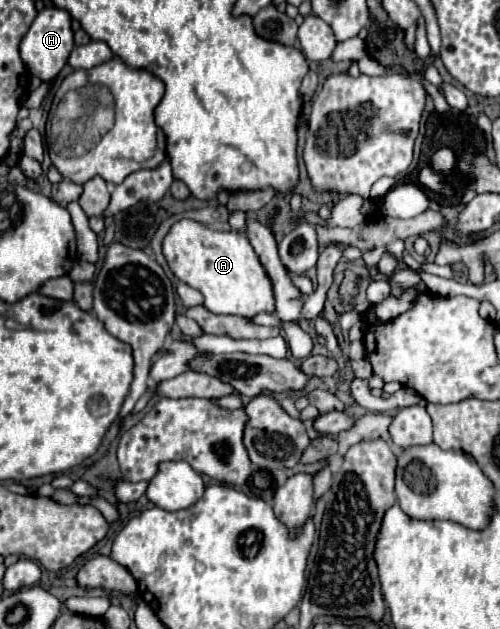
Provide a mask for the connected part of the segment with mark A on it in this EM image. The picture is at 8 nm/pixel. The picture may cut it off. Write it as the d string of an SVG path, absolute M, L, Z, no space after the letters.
M178 220L170 228L168 236L164 238L164 256L168 260L170 270L174 272L174 276L178 280L190 284L192 288L196 288L204 294L204 306L210 312L236 314L236 316L246 316L246 318L250 318L258 312L268 312L268 314L276 312L276 300L272 296L272 282L270 282L264 266L260 264L260 258L254 252L252 244L240 232L234 232L234 230L218 232L218 230L204 228L200 222L194 222L194 220Z

